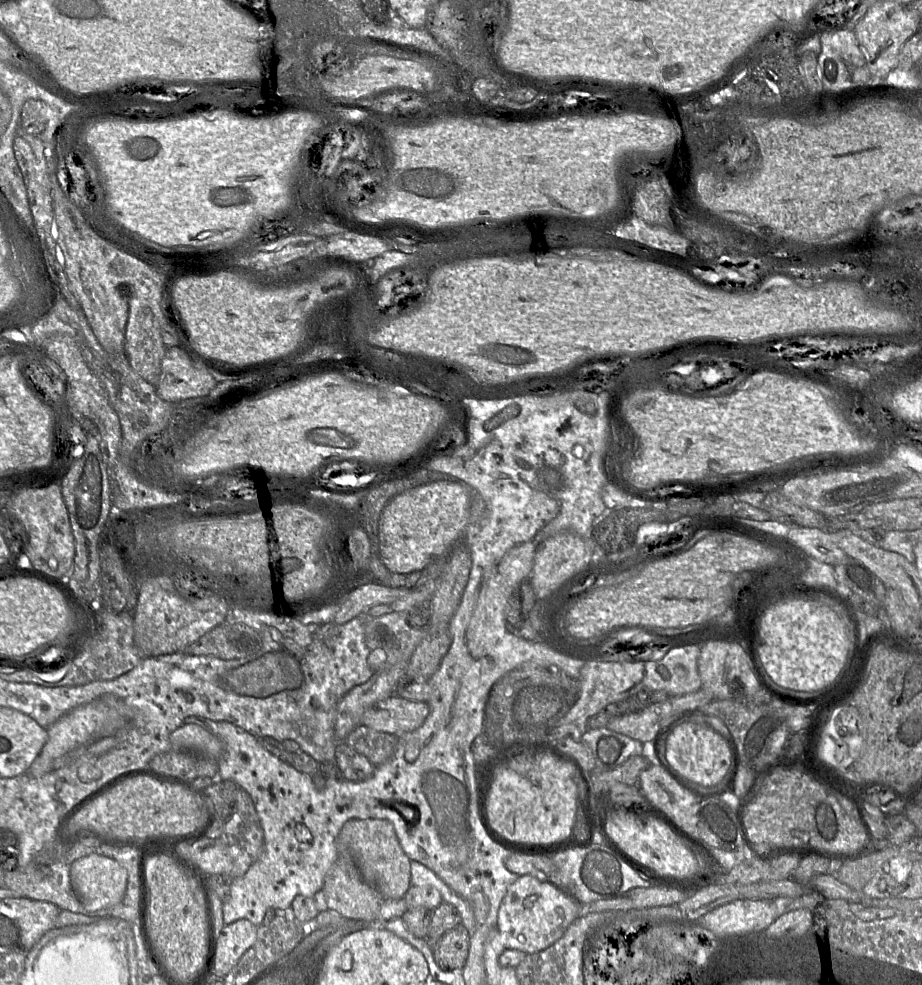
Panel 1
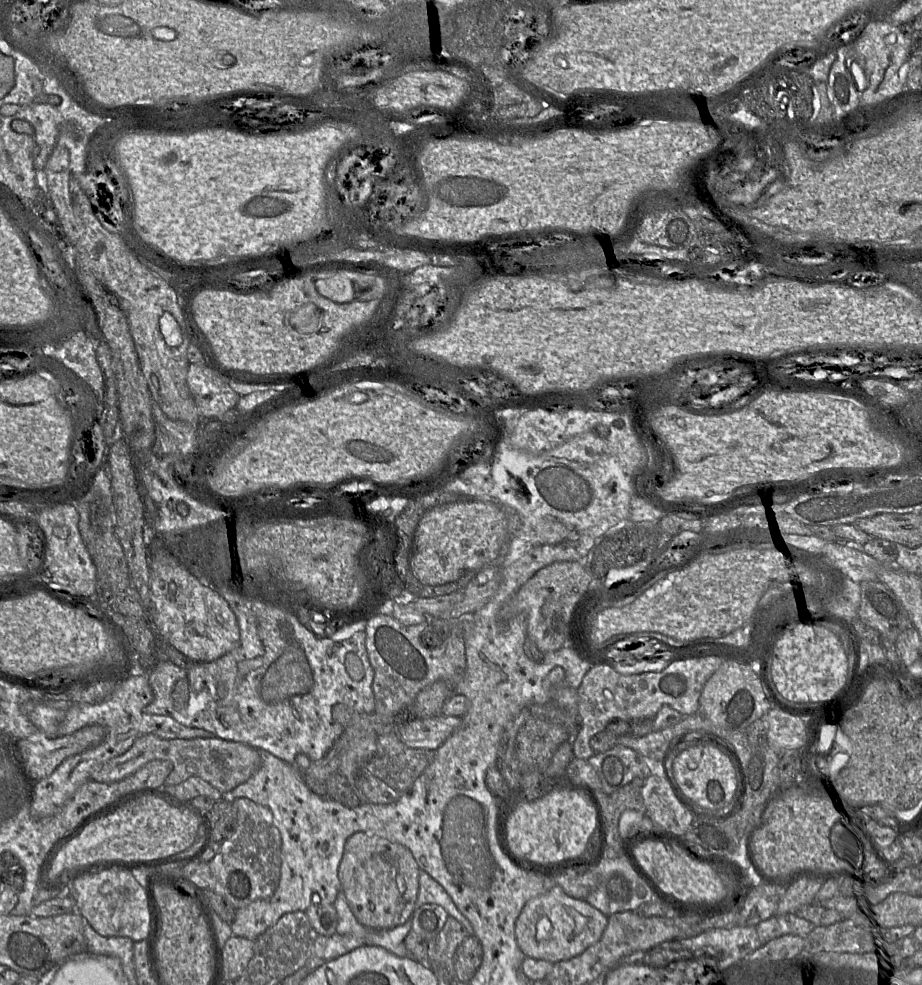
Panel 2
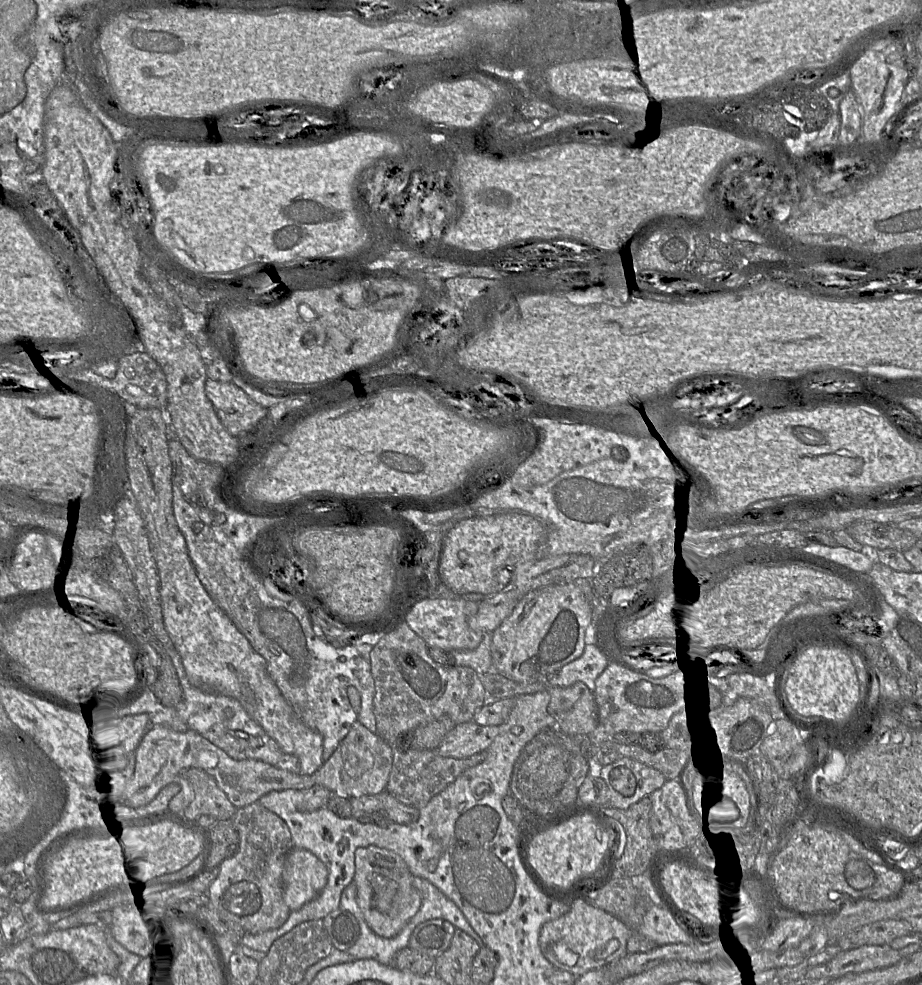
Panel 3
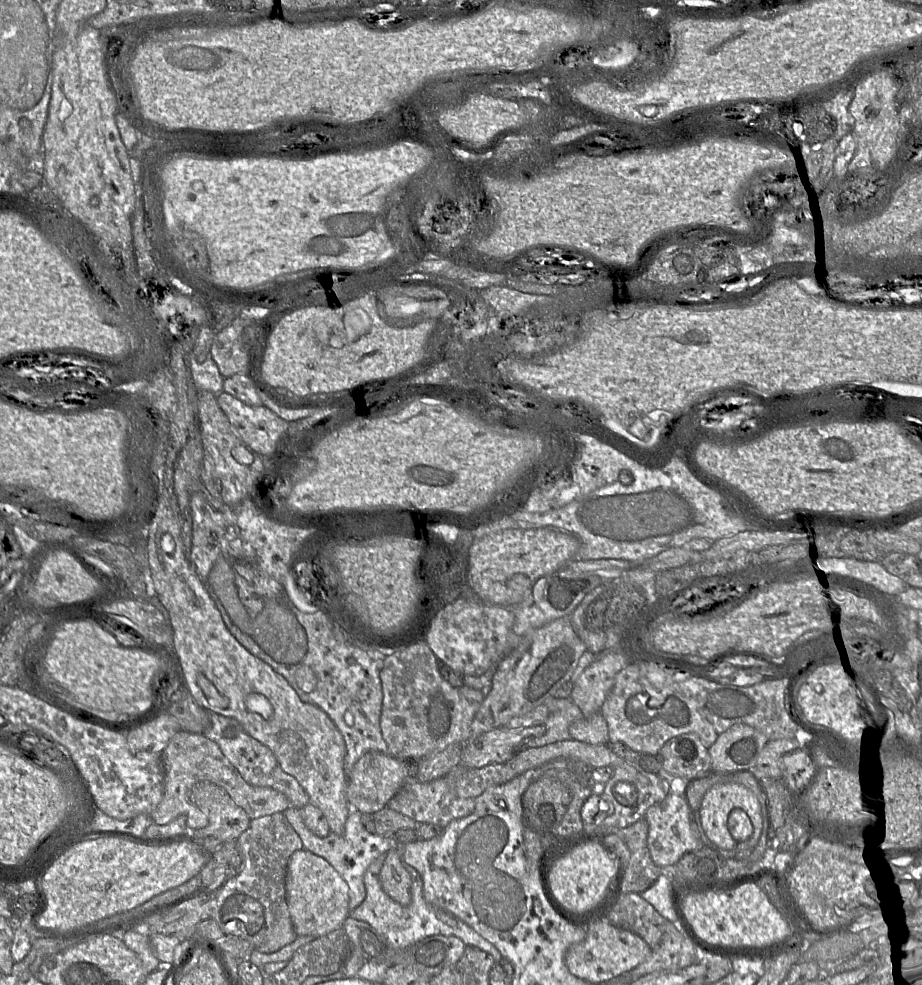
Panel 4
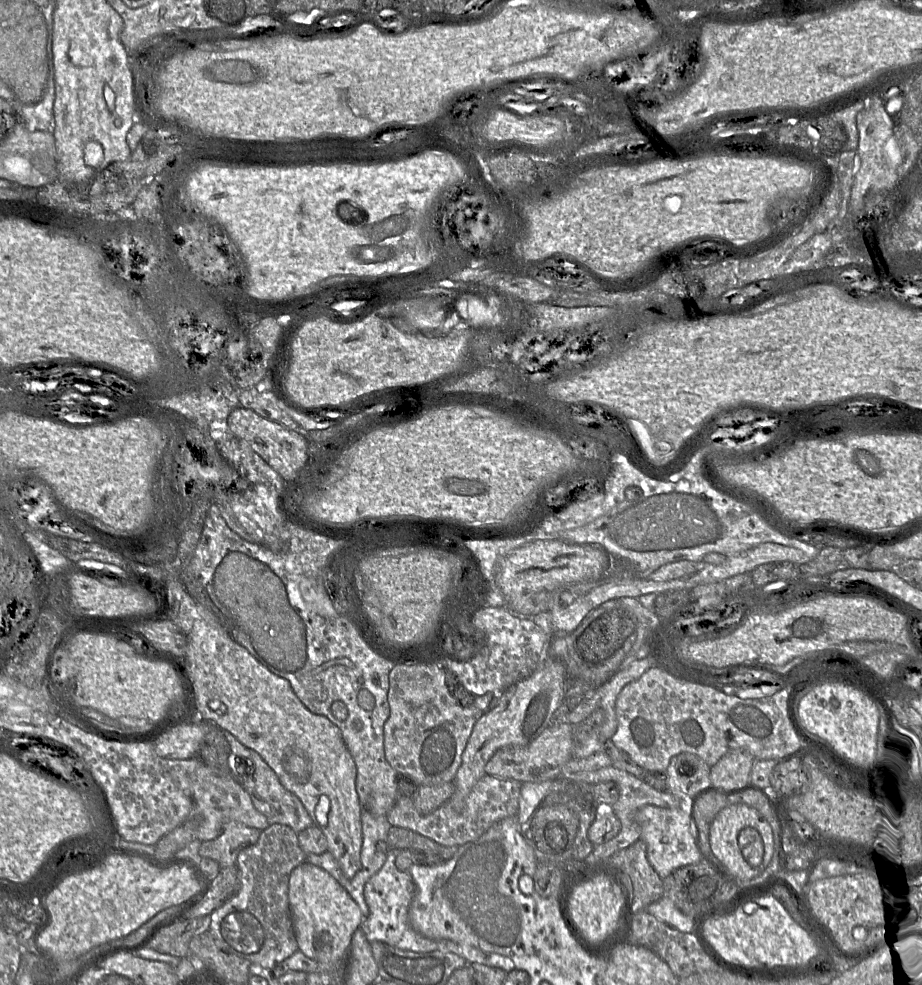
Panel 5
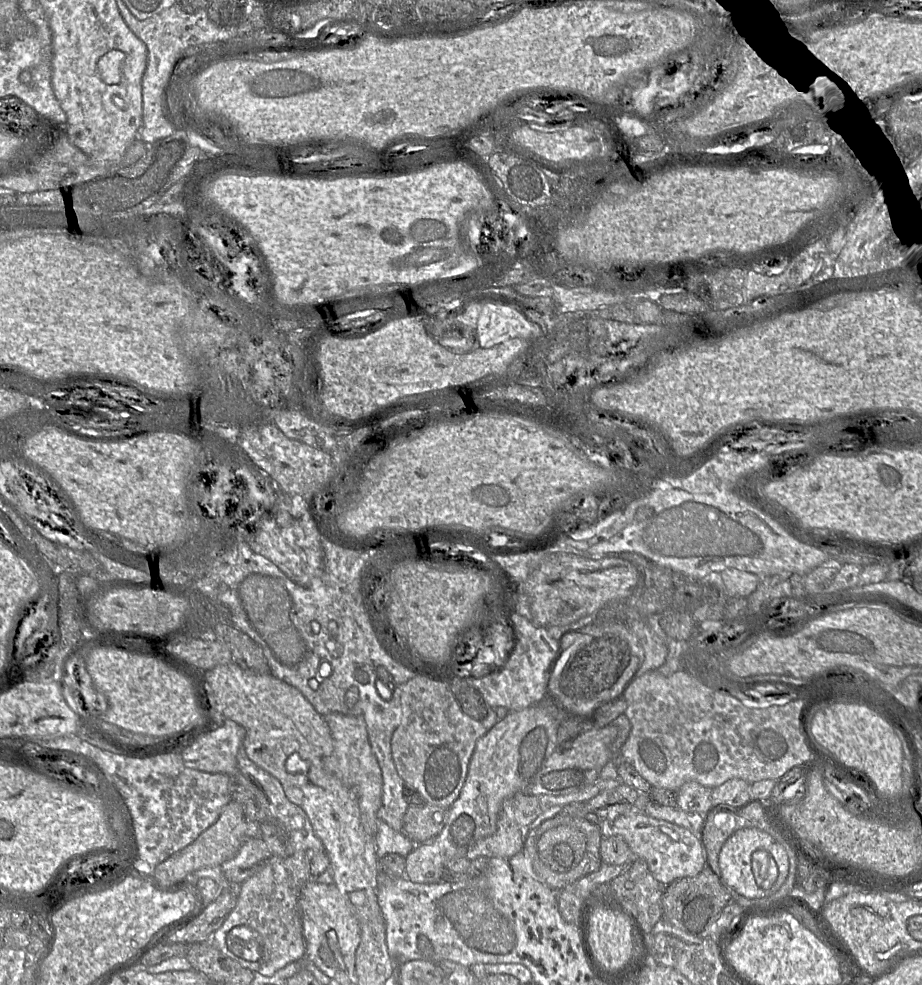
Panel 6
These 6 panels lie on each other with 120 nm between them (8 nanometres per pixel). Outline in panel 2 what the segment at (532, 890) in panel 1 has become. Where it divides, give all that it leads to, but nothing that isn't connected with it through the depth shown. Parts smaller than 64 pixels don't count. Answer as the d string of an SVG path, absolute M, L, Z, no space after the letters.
M553 885L544 894L530 899L521 910L515 923L516 942L526 957L551 962L568 960L583 953L602 936L608 916L585 900L566 894Z

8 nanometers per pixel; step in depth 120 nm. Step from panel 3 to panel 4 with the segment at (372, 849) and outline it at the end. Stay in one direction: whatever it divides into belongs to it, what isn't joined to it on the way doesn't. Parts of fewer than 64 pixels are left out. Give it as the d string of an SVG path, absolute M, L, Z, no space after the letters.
M398 850L387 852L379 880L383 890L392 900L402 906L407 906L412 899L412 883L403 862Z

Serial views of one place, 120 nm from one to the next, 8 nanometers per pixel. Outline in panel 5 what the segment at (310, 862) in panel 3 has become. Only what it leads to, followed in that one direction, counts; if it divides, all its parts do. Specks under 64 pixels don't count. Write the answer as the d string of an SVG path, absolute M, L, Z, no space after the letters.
M307 861L289 878L289 907L299 950L319 964L339 962L349 955L353 934L364 917L347 890L327 871Z

